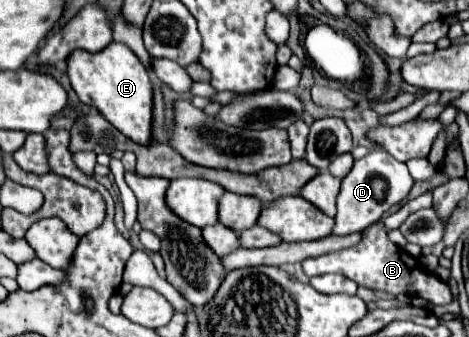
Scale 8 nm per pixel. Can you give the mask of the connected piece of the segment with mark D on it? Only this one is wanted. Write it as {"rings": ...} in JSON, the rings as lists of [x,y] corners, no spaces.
{"rings":[[[371,151],[369,155],[357,159],[351,167],[351,171],[341,179],[341,191],[337,195],[337,215],[335,215],[335,227],[333,235],[347,235],[355,231],[363,231],[375,221],[381,219],[381,215],[393,207],[395,203],[403,201],[413,185],[413,177],[405,163],[395,161],[389,157],[389,153]]]}

